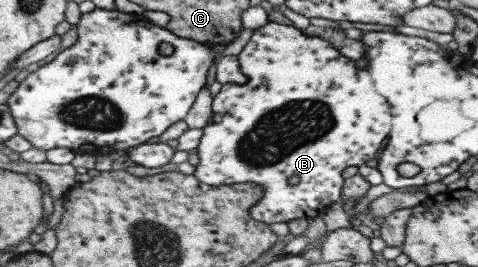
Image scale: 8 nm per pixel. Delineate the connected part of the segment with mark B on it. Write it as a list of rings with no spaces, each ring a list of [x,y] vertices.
[[[267,22],[263,27],[255,29],[249,41],[236,55],[239,71],[244,79],[240,83],[224,83],[217,94],[212,97],[210,111],[211,116],[205,127],[196,147],[198,157],[197,165],[194,167],[193,177],[207,185],[231,185],[251,183],[257,184],[264,189],[263,195],[248,209],[251,219],[270,223],[288,222],[293,219],[313,218],[320,215],[325,207],[338,200],[340,189],[343,183],[341,171],[349,166],[359,166],[369,159],[375,157],[377,148],[383,139],[388,136],[391,125],[391,113],[385,97],[379,95],[373,87],[373,80],[364,69],[355,68],[353,60],[339,54],[338,49],[333,48],[329,42],[314,36],[305,36],[302,31],[289,27],[289,25],[278,25],[274,22]]]

